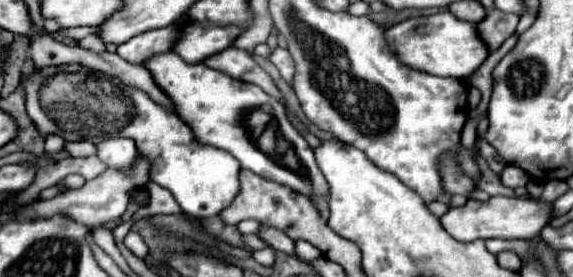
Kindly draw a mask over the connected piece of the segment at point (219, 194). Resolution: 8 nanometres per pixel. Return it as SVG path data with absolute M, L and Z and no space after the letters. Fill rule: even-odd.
M80 65L34 71L24 87L28 115L42 135L56 133L66 141L90 139L92 143L98 143L104 135L134 139L136 147L152 163L152 181L166 187L190 217L206 219L220 215L240 193L240 163L226 151L202 145L182 119L170 109L156 105L140 89Z

